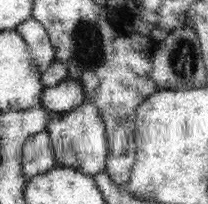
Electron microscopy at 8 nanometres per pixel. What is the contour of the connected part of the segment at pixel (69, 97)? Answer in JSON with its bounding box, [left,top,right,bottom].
[40,80,87,115]

